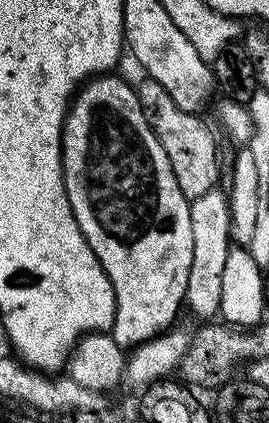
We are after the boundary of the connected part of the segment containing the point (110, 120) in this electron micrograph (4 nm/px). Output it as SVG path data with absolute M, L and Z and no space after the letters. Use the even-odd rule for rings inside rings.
M107 73L92 78L82 91L84 97L95 106L95 120L91 123L91 107L87 103L80 107L72 106L68 110L61 136L63 184L69 197L71 213L97 261L107 270L113 285L115 320L111 323L109 334L122 349L134 349L168 330L174 324L171 322L179 306L184 306L189 265L193 265L191 205L188 196L179 187L165 149L161 149L147 123L138 90L134 86L130 87L125 80L118 79L115 73ZM90 147L91 164L87 167L87 150Z

